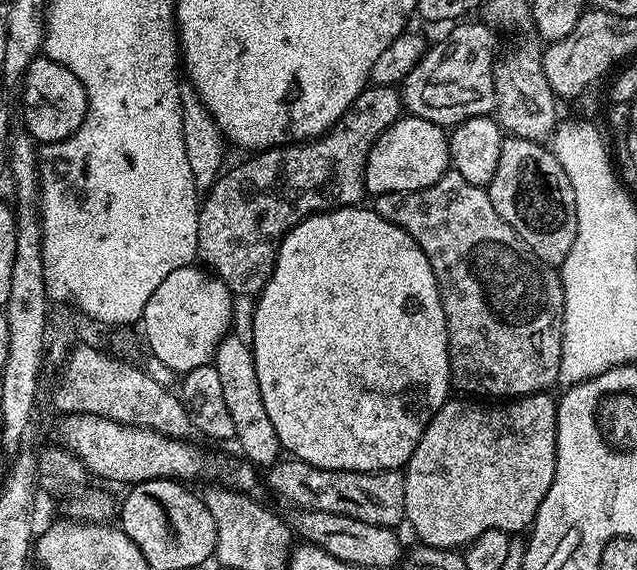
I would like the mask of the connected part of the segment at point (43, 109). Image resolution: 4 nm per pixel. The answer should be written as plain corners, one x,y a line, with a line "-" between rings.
46,55
35,58
23,76
22,91
25,129
36,142
51,145
54,141
63,141
81,127
87,114
87,92
81,79
77,79
77,75
73,75
73,71
60,61
49,59

